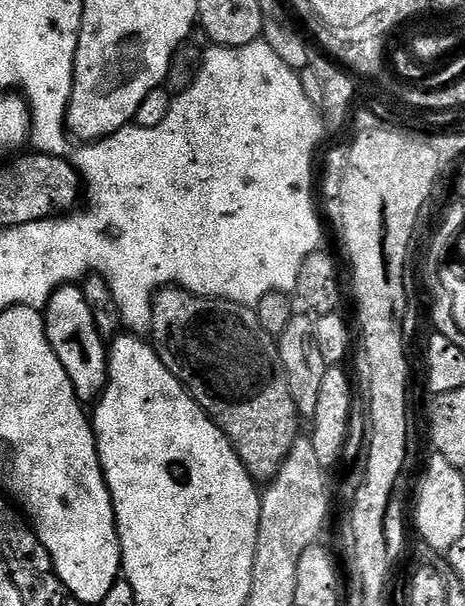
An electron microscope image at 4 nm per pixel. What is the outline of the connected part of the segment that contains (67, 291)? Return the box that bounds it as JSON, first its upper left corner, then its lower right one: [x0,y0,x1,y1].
[42,283,109,403]

